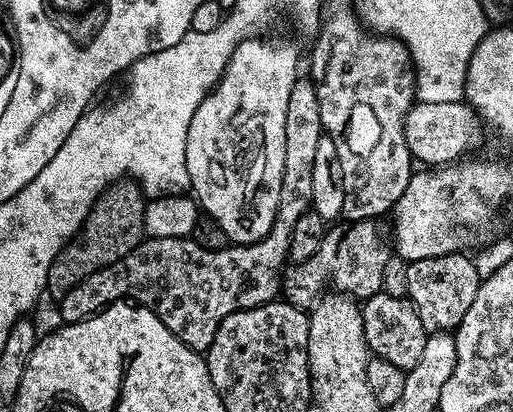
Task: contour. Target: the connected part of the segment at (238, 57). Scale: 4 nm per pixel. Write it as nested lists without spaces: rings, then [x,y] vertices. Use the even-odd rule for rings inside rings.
[[[255,36],[247,38],[234,48],[229,62],[226,63],[226,71],[222,78],[214,85],[213,90],[206,95],[206,99],[196,108],[196,116],[192,116],[192,124],[188,126],[188,140],[186,141],[186,163],[188,164],[188,176],[190,177],[190,190],[196,195],[196,201],[203,211],[206,210],[214,217],[214,222],[230,237],[234,244],[258,242],[272,228],[276,220],[276,204],[280,204],[280,180],[284,176],[284,112],[288,112],[288,96],[292,96],[292,88],[300,77],[298,71],[298,46],[289,42],[286,38],[266,38],[267,36]]]

